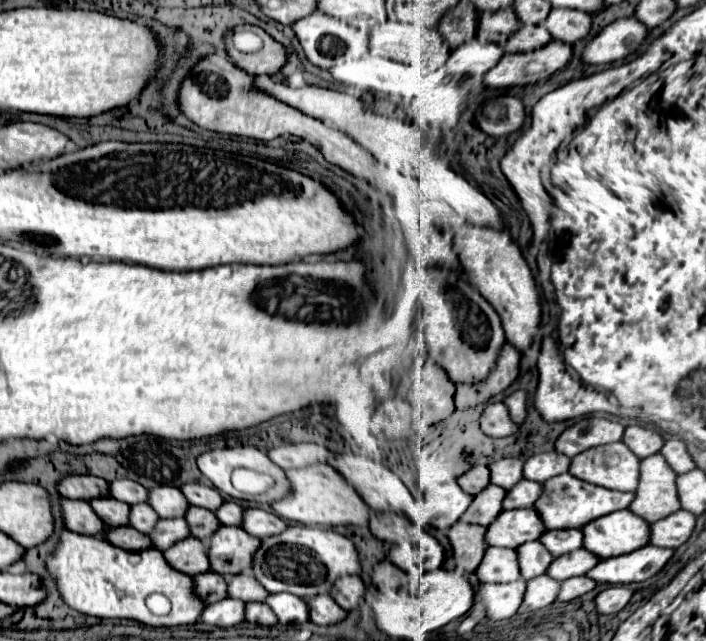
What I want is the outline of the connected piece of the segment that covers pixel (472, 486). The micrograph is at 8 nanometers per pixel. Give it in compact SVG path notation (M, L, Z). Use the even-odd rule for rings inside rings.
M474 466L470 468L466 474L462 474L460 478L456 478L456 484L466 490L466 494L478 494L484 486L488 486L490 480L490 472L486 466Z

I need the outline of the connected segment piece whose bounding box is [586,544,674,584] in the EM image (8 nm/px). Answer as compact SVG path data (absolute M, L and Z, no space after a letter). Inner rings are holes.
M642 546L634 552L604 558L594 568L586 572L586 576L594 582L602 584L630 584L642 582L652 578L672 556L674 550L656 548L656 546Z

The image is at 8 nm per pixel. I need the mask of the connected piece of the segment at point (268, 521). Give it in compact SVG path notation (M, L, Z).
M244 508L242 528L256 538L268 538L272 534L280 534L286 528L284 520L278 520L274 512L266 512L262 508Z

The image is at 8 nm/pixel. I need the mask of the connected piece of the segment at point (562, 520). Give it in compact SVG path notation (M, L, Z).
M568 472L546 480L542 484L542 488L544 490L542 490L540 498L534 504L534 510L540 514L540 518L542 518L542 522L548 530L552 530L552 528L582 528L590 520L596 520L596 518L606 516L610 512L628 508L628 504L634 498L628 492L616 492L616 490L608 490L608 488L588 484L584 480L574 478Z

